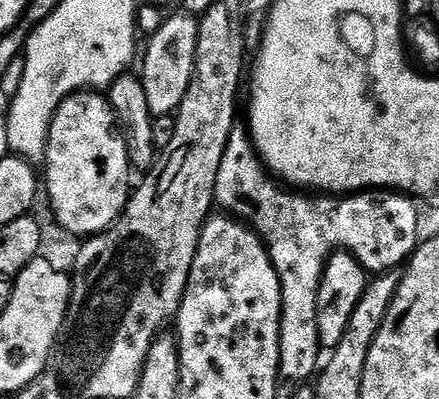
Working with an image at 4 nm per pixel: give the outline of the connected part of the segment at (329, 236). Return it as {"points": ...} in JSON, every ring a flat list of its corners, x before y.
{"points":[[240,129,233,130,226,145,226,153,222,157,222,165,218,169,215,202,219,206,221,203,225,212,235,212,241,220,247,221,252,230,264,240,280,279,316,279,321,282,324,266,337,249,351,251,369,273,386,273,396,268,394,266,400,261,402,263,407,260,418,246,421,235,417,200,399,189,365,189,345,194,343,197,320,197,324,199,314,200,312,208,304,207,304,199,300,195,303,194,281,185,275,178,270,177,268,168,256,153,256,144,245,132,243,135]]}

